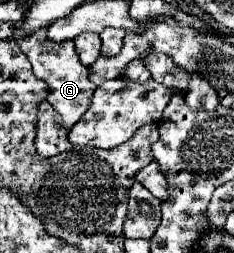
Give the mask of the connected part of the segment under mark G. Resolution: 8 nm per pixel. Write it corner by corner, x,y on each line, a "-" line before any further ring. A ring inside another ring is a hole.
40,28
38,32
34,32
26,38
18,38
16,42
22,48
22,52
28,56
32,70
34,70
34,76
48,84
48,98
46,100
54,106
54,110
58,114
62,114
62,126
66,130
70,130
82,118
82,114
90,108
90,100
96,90
96,84
88,78
88,68
78,60
78,52
74,48
74,42
66,40
66,42
54,44
46,38
44,28

